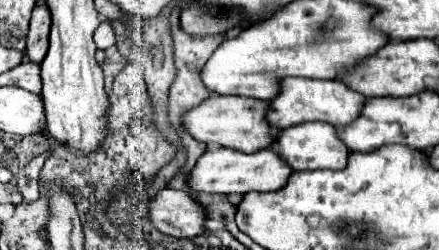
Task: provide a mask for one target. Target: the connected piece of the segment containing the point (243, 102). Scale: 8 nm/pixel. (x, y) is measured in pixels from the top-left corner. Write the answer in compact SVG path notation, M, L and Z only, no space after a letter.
M210 96L200 106L188 110L184 114L186 130L200 142L208 146L224 146L240 152L256 152L262 148L270 148L276 142L276 130L266 122L268 102L244 96Z

